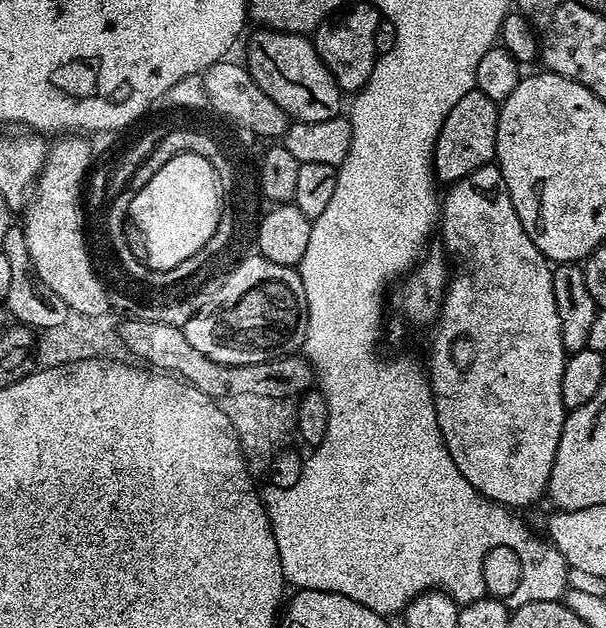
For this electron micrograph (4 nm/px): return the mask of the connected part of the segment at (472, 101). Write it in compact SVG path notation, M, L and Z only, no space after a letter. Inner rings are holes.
M475 90L468 92L466 98L446 114L446 122L442 122L432 155L432 171L437 181L444 183L445 180L445 185L451 186L466 178L466 174L474 174L474 170L495 161L499 117L497 101Z

